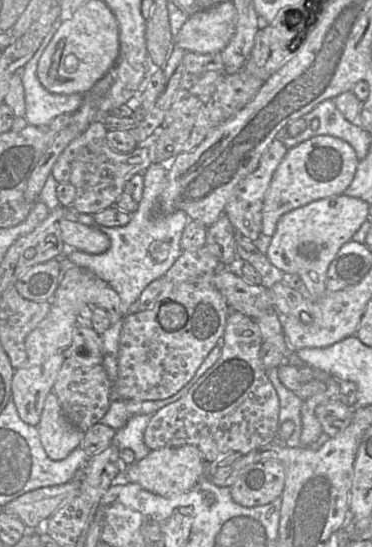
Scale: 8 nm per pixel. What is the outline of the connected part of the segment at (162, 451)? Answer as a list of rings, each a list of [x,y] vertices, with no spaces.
[[[192,445],[164,447],[150,450],[140,461],[125,465],[125,480],[137,484],[143,489],[164,497],[183,494],[199,483],[204,476],[204,457],[198,448]]]

